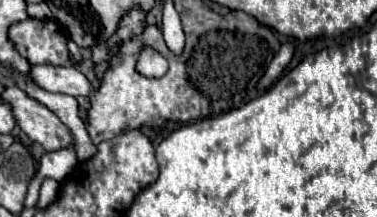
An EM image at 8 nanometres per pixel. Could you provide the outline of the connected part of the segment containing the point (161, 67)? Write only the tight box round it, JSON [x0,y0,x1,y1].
[137,49,167,77]

